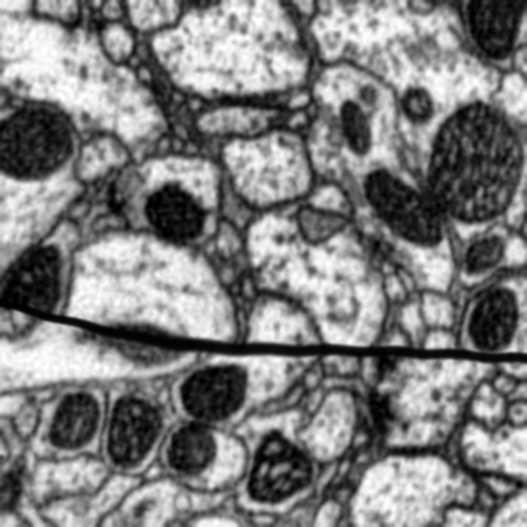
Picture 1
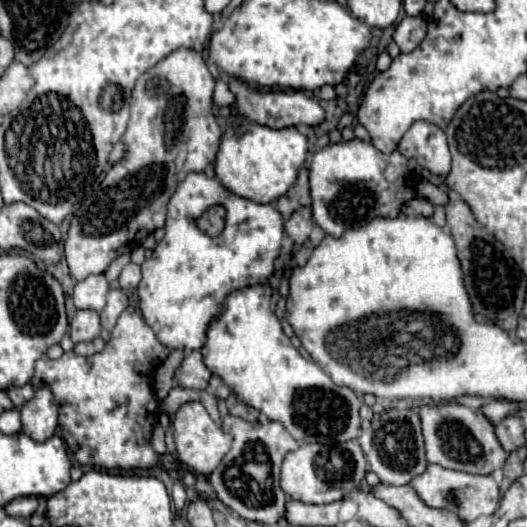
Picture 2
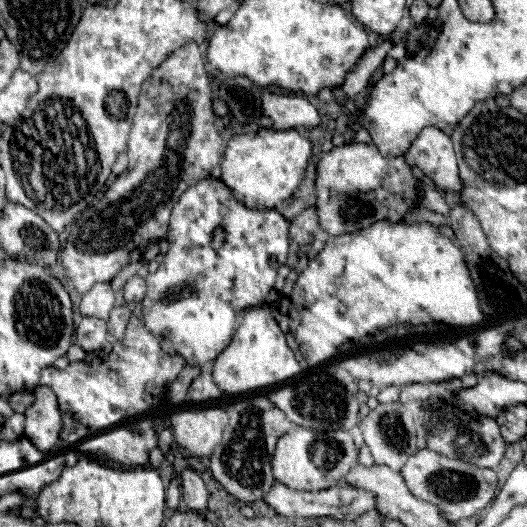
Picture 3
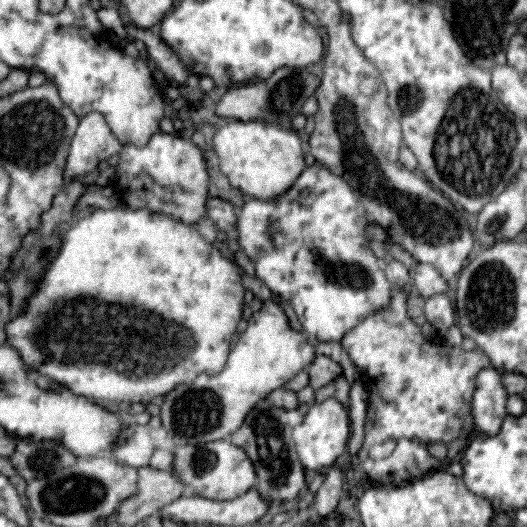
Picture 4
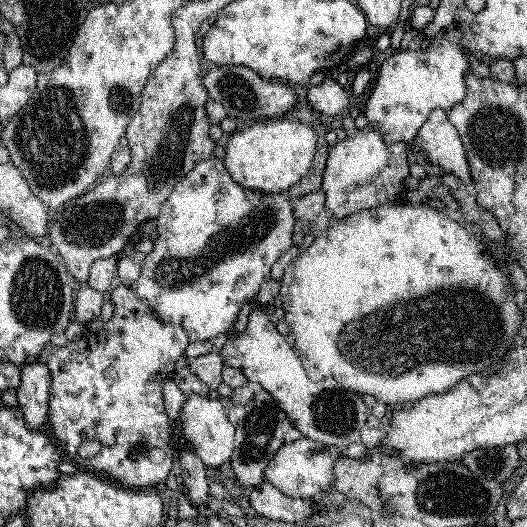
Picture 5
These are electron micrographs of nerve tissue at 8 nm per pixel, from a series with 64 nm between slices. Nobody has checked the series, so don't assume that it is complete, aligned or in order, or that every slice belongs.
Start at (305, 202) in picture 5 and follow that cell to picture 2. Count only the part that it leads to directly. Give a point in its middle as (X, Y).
(299, 226)

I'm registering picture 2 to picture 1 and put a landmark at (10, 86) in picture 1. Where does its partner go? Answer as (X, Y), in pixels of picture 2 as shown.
(515, 79)

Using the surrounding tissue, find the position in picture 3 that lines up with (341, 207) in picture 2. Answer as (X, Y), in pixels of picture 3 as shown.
(343, 213)

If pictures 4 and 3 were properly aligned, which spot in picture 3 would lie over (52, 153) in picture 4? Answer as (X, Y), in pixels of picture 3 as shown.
(479, 168)

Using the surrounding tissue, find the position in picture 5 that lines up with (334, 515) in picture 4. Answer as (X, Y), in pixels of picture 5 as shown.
(192, 515)

